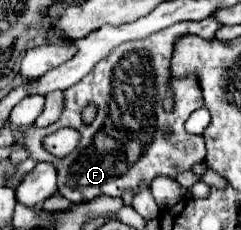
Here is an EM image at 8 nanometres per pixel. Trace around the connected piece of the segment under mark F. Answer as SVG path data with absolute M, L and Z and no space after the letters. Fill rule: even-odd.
M205 18L197 22L177 22L165 30L159 30L143 40L133 40L117 46L89 76L67 88L65 108L59 120L47 128L29 126L23 130L23 146L29 152L27 160L17 166L17 180L23 180L37 162L49 162L57 168L57 188L59 194L69 198L73 204L81 204L85 200L93 200L97 196L123 196L123 192L137 194L141 184L153 182L157 176L177 178L181 172L191 170L197 162L205 160L205 140L201 136L193 136L185 130L185 120L191 112L203 108L201 86L197 84L197 76L171 76L171 54L175 40L181 36L193 34L203 40L213 40L215 32L221 28L221 22L215 18ZM167 88L175 94L175 110L163 110L163 94ZM87 104L97 104L99 112L93 124L81 122L81 110ZM163 124L171 126L171 136L163 138ZM73 128L81 134L79 146L65 156L63 160L51 156L41 146L41 138L59 130Z

